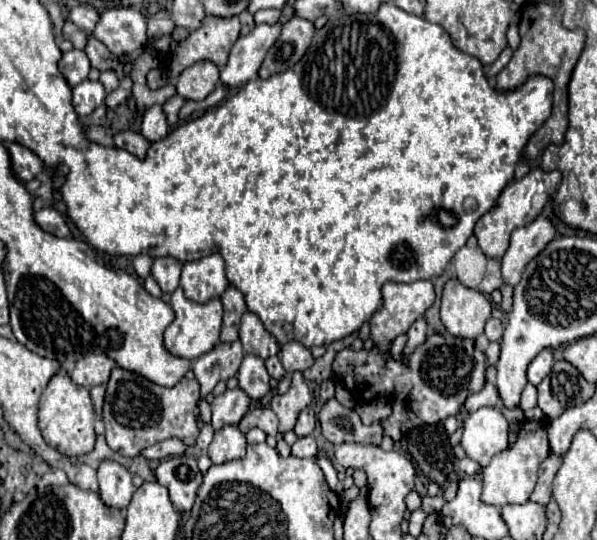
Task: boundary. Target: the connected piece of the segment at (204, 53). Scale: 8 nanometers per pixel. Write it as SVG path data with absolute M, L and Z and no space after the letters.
M205 16L203 24L193 30L187 40L183 40L171 56L169 76L181 74L185 68L199 60L209 60L217 64L219 70L225 68L227 56L235 40L239 38L239 18L219 18L219 16Z

